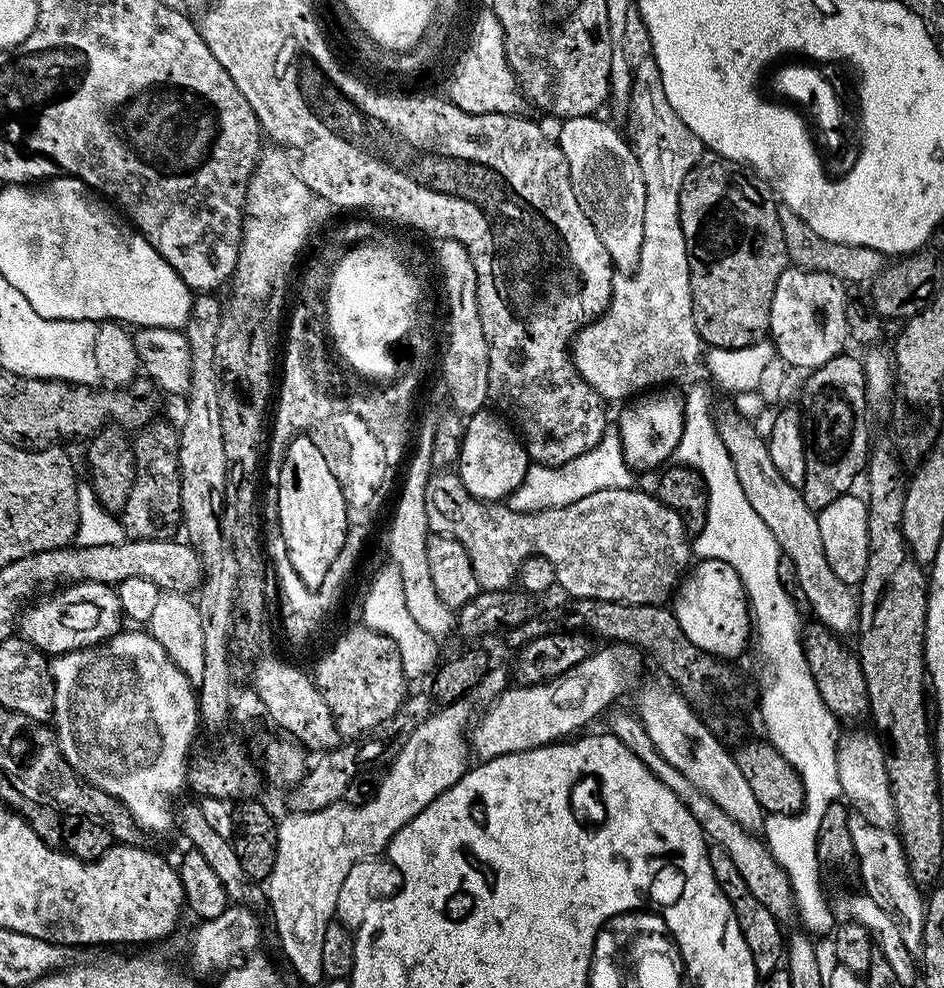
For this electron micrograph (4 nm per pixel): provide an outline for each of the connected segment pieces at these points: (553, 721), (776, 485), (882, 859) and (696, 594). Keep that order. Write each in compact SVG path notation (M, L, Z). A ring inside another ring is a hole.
M612 646L593 651L592 655L578 662L566 674L555 676L553 680L546 680L543 684L525 684L523 686L509 686L487 705L488 708L480 716L476 729L470 732L470 748L473 753L480 755L481 761L493 760L495 756L505 756L511 752L525 752L541 748L543 744L554 744L579 733L616 695L624 684L624 672L620 669L620 656Z
M735 410L718 420L720 437L732 459L734 474L738 474L738 482L742 486L742 494L746 494L746 502L754 506L754 514L766 522L770 534L778 542L781 553L794 562L794 571L798 573L798 582L808 599L808 608L815 619L825 624L831 632L845 634L857 627L858 596L855 591L834 570L830 570L830 562L826 562L826 550L822 547L822 530L818 530L818 515L806 506L801 489L794 487L774 467L770 458L765 437L751 428L749 421Z
M862 812L851 813L848 825L859 862L858 878L864 886L865 895L897 922L906 950L913 954L919 953L924 943L925 901L923 895L919 894L919 887L909 877L908 863L899 837L891 829L878 827L869 821Z
M700 560L696 572L689 571L681 579L675 593L674 611L682 634L694 642L702 651L709 652L717 658L740 656L744 647L749 647L753 635L752 617L748 606L748 597L734 570L726 562L717 560ZM692 572L692 573L691 573Z

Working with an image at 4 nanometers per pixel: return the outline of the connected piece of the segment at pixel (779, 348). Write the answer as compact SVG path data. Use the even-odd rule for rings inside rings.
M795 266L785 268L774 286L774 302L770 302L770 343L775 348L775 355L784 360L789 369L804 368L811 370L821 368L830 358L841 355L850 344L846 314L850 301L846 293L844 281L834 278L834 274L811 272Z

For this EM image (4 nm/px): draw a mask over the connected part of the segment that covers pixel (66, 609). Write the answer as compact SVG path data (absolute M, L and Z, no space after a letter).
M68 584L48 595L43 597L45 600L41 604L23 609L18 620L18 632L49 657L55 658L79 648L92 648L121 631L122 613L115 587L106 584Z

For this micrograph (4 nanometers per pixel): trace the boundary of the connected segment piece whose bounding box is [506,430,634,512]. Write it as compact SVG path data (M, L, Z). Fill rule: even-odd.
M608 430L596 446L570 462L555 466L529 463L525 480L508 495L506 503L515 512L540 512L544 508L561 508L570 506L570 502L578 502L578 498L586 498L586 494L598 494L598 490L633 487L632 476L633 469L624 462L619 431Z

